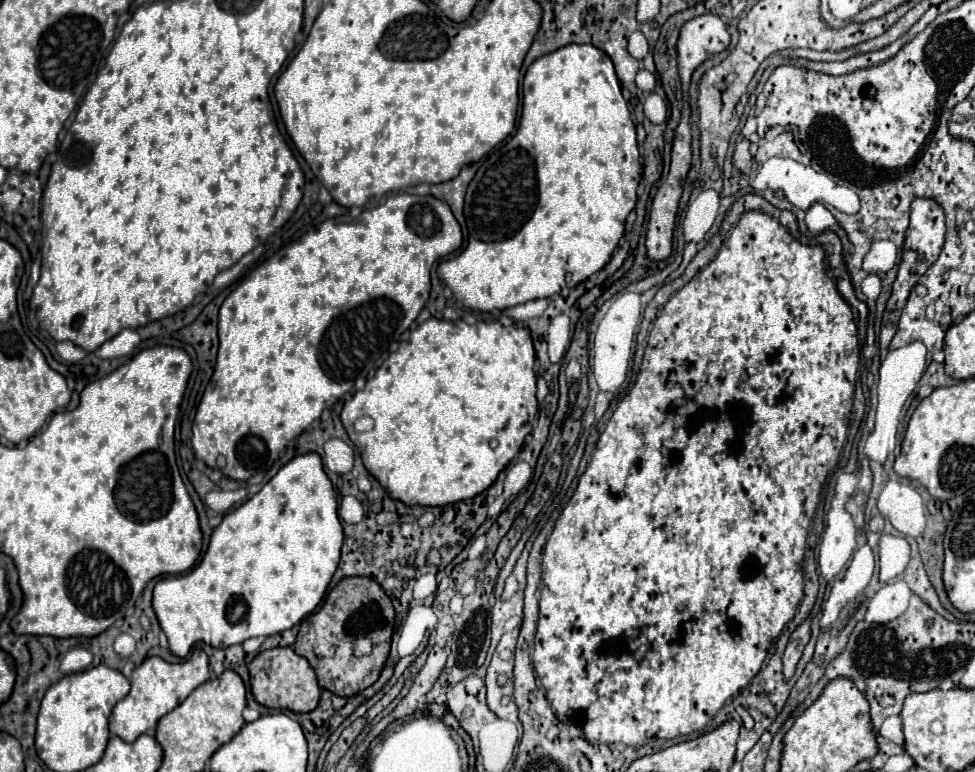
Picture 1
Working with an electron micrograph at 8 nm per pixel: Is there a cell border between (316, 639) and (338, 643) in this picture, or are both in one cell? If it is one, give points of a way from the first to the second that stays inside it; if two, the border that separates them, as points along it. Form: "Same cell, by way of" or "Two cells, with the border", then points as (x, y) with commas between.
Same cell, by way of (327, 640)

